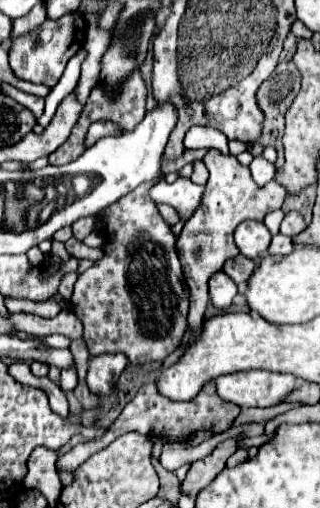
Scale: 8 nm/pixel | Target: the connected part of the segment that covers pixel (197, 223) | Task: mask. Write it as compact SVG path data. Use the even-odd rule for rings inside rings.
M211 149L207 151L207 155L203 157L207 169L209 169L209 181L207 181L207 191L205 191L205 199L201 203L201 207L197 209L197 213L193 215L193 219L189 219L185 223L185 227L181 229L181 233L177 237L177 253L183 265L183 275L185 275L185 283L189 287L189 315L187 315L187 323L191 329L191 337L189 337L189 345L193 345L193 341L197 341L197 335L201 335L203 331L203 313L209 301L209 293L207 293L207 281L213 273L221 271L223 263L235 255L239 255L237 245L233 241L233 231L235 227L245 221L245 219L263 219L269 211L275 211L283 205L285 201L285 189L271 181L265 187L259 187L257 183L253 183L249 169L243 167L233 155L221 155L219 151Z

